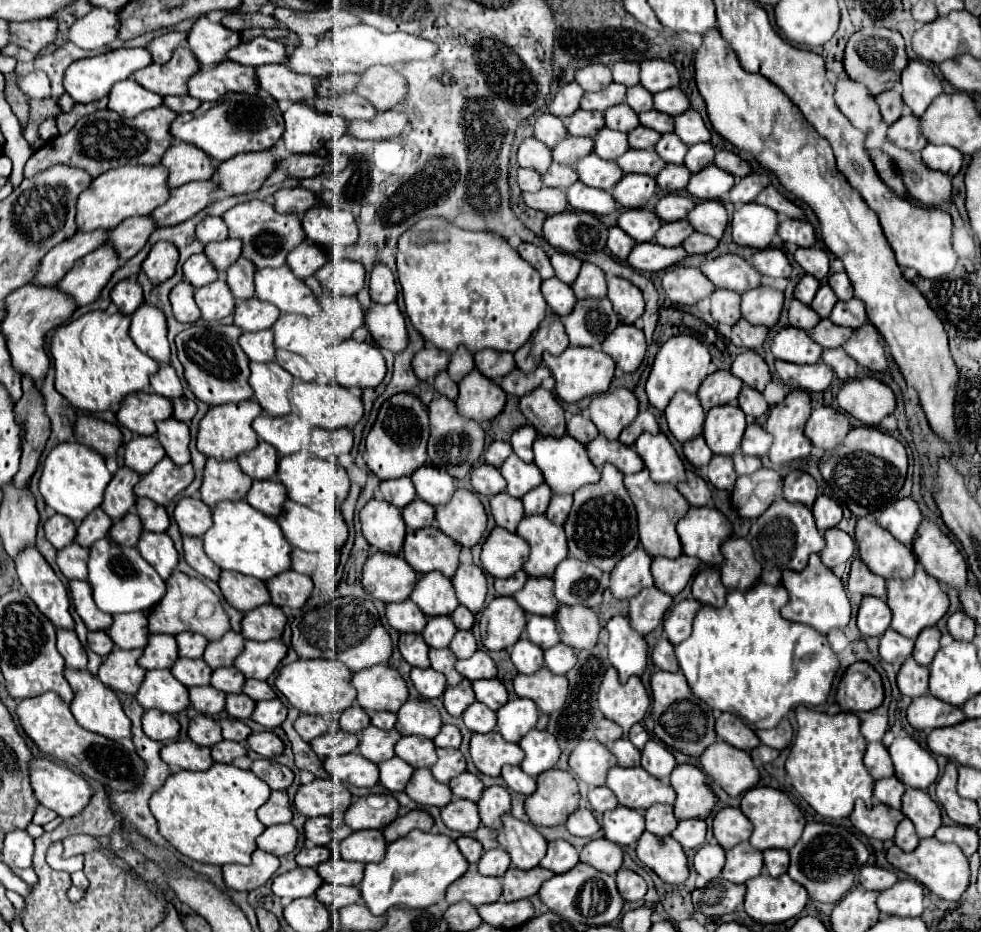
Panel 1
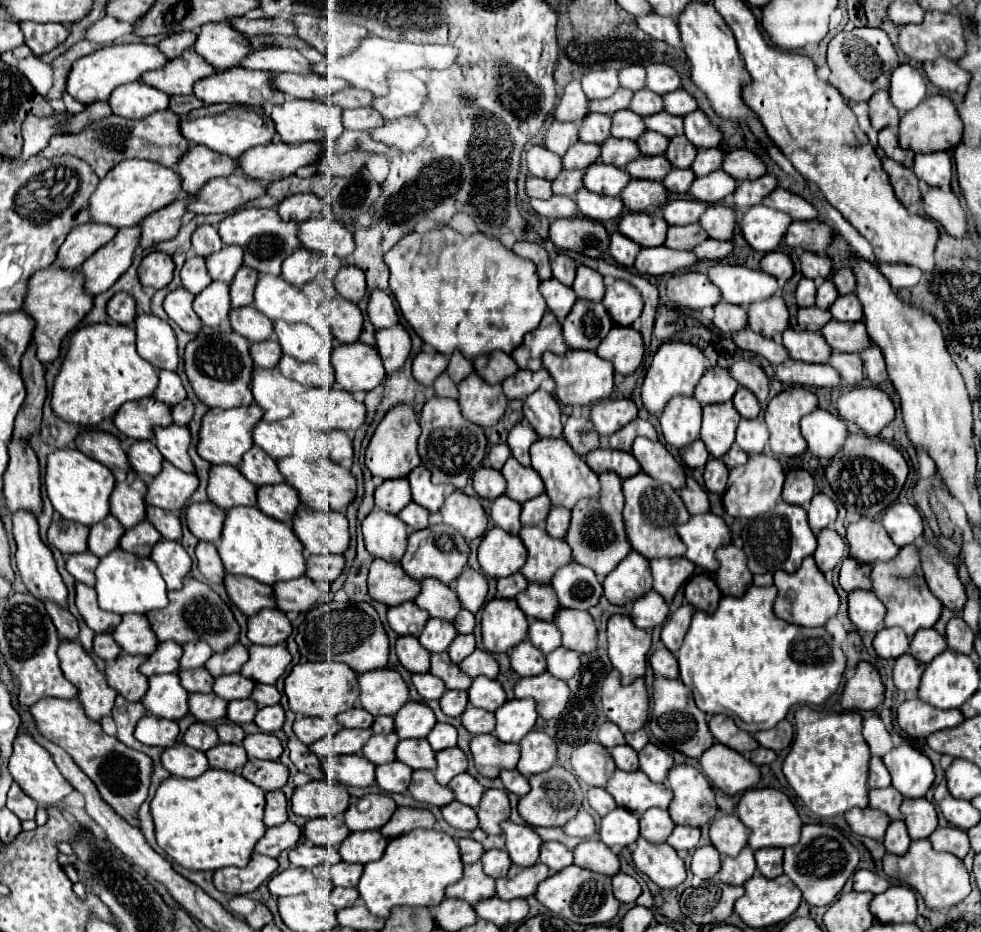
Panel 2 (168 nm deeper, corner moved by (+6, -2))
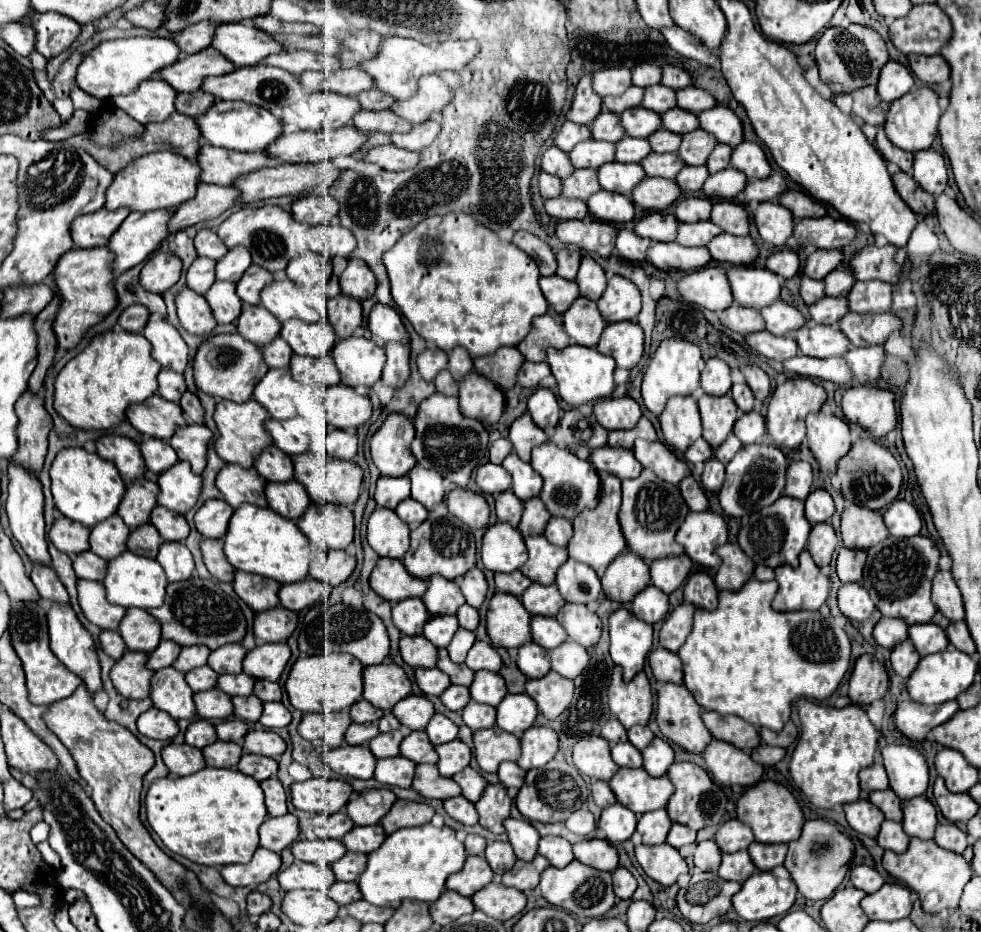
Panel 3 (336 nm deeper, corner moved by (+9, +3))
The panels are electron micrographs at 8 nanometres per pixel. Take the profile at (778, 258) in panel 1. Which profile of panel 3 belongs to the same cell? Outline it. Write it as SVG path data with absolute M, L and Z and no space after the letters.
M778 250L768 258L766 268L788 280L800 270L800 258L794 250Z

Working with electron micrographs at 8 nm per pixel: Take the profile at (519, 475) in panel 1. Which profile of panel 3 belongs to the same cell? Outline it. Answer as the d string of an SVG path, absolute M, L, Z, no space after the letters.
M512 452L510 456L506 456L506 460L502 462L502 466L510 472L512 476L512 492L520 498L520 500L530 500L534 496L540 494L542 488L542 480L540 474L524 460L520 460L516 456L516 452Z

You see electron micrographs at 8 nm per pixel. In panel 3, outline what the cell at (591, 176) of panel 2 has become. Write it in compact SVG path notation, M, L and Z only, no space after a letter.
M610 162L598 168L598 180L600 186L608 192L618 192L630 196L636 184L640 184L646 178L646 172L640 164L622 164L622 162Z

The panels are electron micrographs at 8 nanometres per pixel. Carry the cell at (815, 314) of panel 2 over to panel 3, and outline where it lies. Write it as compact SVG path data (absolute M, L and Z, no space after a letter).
M824 298L810 306L810 316L818 324L826 326L838 326L840 318L844 318L850 312L846 298Z

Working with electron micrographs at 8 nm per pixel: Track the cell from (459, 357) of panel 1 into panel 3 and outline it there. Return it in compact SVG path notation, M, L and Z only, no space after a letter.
M454 348L448 360L448 370L452 372L454 380L462 380L466 374L472 372L472 358L464 348Z

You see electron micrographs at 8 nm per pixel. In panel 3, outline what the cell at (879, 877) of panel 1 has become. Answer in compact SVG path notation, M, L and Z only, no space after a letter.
M854 866L850 870L850 882L856 888L864 890L866 894L872 894L872 892L876 892L876 890L882 888L884 878L874 868L870 868L870 866Z

